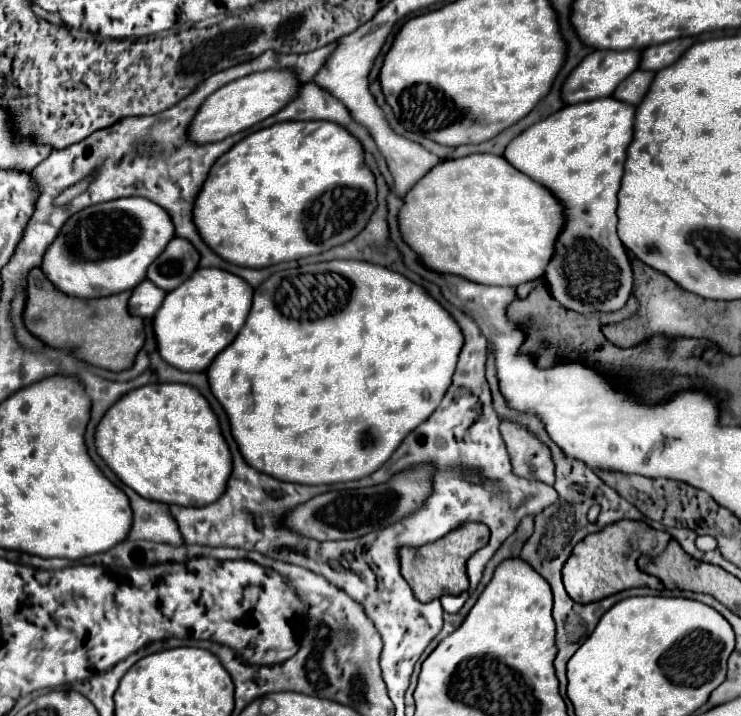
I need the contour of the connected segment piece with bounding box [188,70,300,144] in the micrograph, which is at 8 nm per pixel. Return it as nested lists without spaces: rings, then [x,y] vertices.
[[[290,70],[256,72],[240,80],[234,80],[222,86],[220,90],[216,90],[214,94],[210,94],[208,100],[202,102],[196,116],[192,118],[192,124],[188,124],[188,140],[192,140],[194,144],[220,142],[232,134],[248,130],[250,126],[282,110],[296,96],[298,86],[300,84]]]

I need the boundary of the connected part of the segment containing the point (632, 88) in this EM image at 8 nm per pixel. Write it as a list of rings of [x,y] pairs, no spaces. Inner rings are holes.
[[[636,70],[636,72],[632,72],[624,82],[620,82],[620,86],[618,86],[616,92],[612,94],[612,98],[636,106],[636,104],[640,104],[640,100],[644,98],[644,94],[648,92],[652,78],[654,78],[652,72]]]

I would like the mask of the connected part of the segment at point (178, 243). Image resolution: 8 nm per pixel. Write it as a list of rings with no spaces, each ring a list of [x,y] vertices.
[[[172,238],[172,242],[164,248],[158,260],[150,264],[146,278],[152,280],[152,284],[156,284],[158,288],[170,292],[178,288],[184,280],[188,280],[188,276],[192,276],[198,266],[198,260],[200,256],[196,248],[188,244],[188,240]]]

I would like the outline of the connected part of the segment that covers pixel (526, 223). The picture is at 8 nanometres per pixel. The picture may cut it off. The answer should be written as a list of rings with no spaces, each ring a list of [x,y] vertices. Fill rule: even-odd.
[[[470,154],[436,164],[412,190],[404,196],[398,214],[402,240],[420,256],[420,262],[432,272],[456,274],[486,286],[518,286],[544,276],[544,266],[552,258],[556,236],[564,226],[560,202],[548,188],[536,184],[518,172],[502,156]]]

